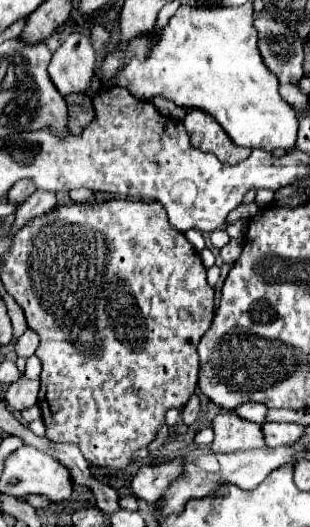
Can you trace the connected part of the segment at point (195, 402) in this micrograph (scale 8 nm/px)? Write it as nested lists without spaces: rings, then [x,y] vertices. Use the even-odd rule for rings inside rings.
[[[193,394],[191,398],[189,398],[189,402],[185,404],[185,408],[181,410],[183,414],[181,414],[181,418],[183,418],[183,422],[187,424],[187,426],[191,426],[195,420],[197,420],[197,416],[199,416],[199,412],[201,412],[201,404],[199,404],[199,396],[197,394]]]

